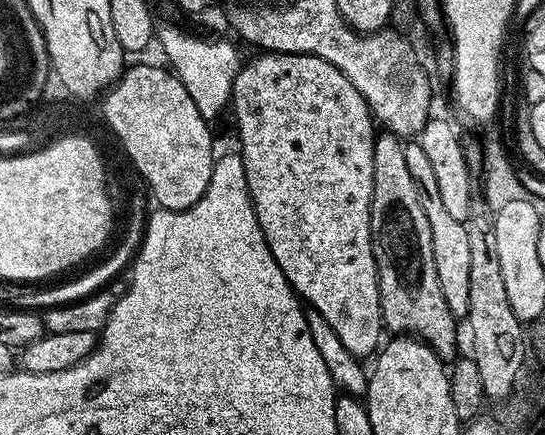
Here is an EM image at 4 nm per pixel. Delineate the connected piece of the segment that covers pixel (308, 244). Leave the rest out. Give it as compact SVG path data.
M264 52L256 54L249 64L247 61L234 78L230 108L231 111L236 111L236 132L240 135L238 155L241 165L246 170L246 186L250 190L250 198L258 218L257 229L264 236L264 245L270 246L270 254L274 254L274 262L278 262L282 274L286 274L296 295L311 311L322 314L322 318L330 322L334 334L342 338L342 346L346 346L346 350L350 350L350 354L354 354L357 358L365 358L364 356L368 355L371 357L381 347L380 332L385 331L385 326L370 226L372 191L374 190L374 144L378 128L374 123L372 111L368 109L368 103L364 101L362 94L358 94L358 90L354 90L350 78L346 78L346 74L338 70L338 66L322 58L297 52Z

